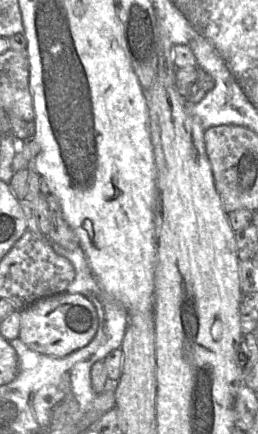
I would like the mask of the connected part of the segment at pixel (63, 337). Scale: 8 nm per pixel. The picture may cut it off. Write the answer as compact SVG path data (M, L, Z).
M61 293L42 298L20 311L18 338L32 351L46 356L64 357L85 347L95 336L99 319L93 304L83 295Z

